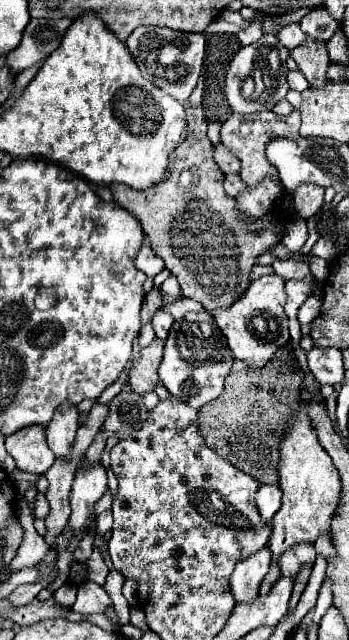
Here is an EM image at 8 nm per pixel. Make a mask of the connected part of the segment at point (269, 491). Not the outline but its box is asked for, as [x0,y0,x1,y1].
[256,484,282,522]

